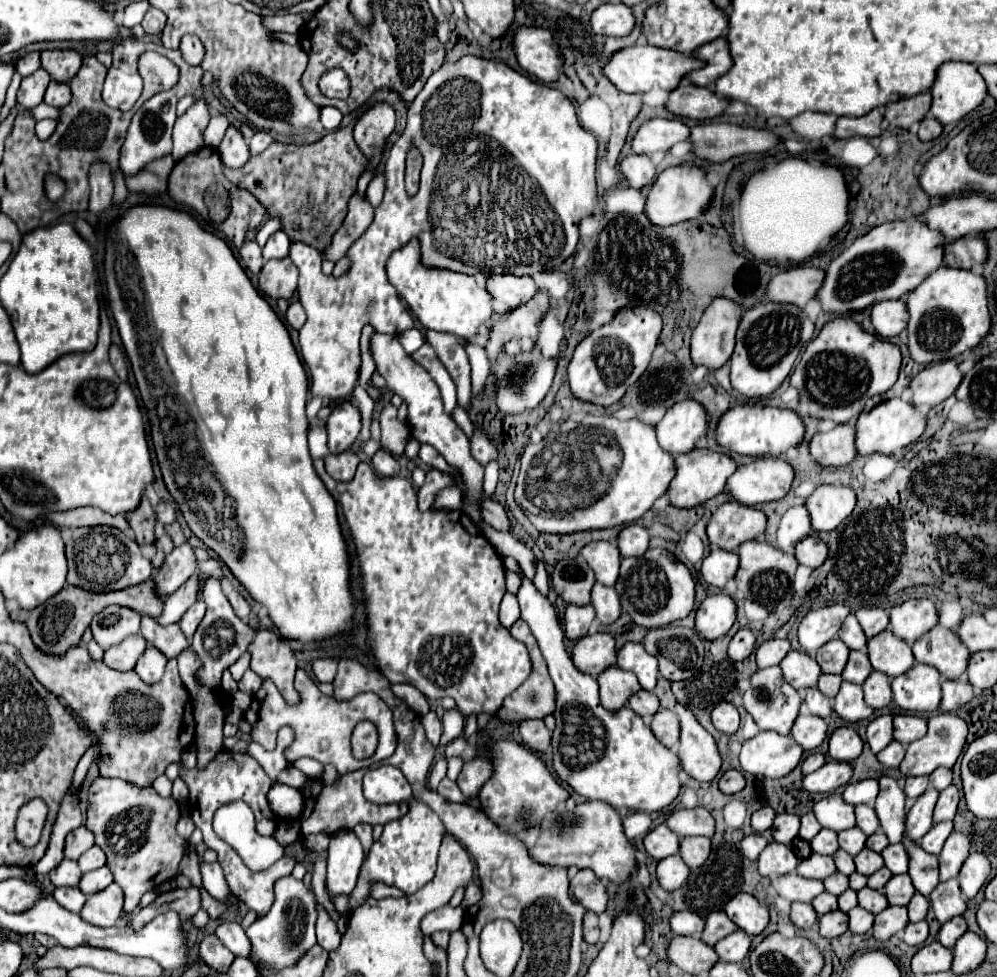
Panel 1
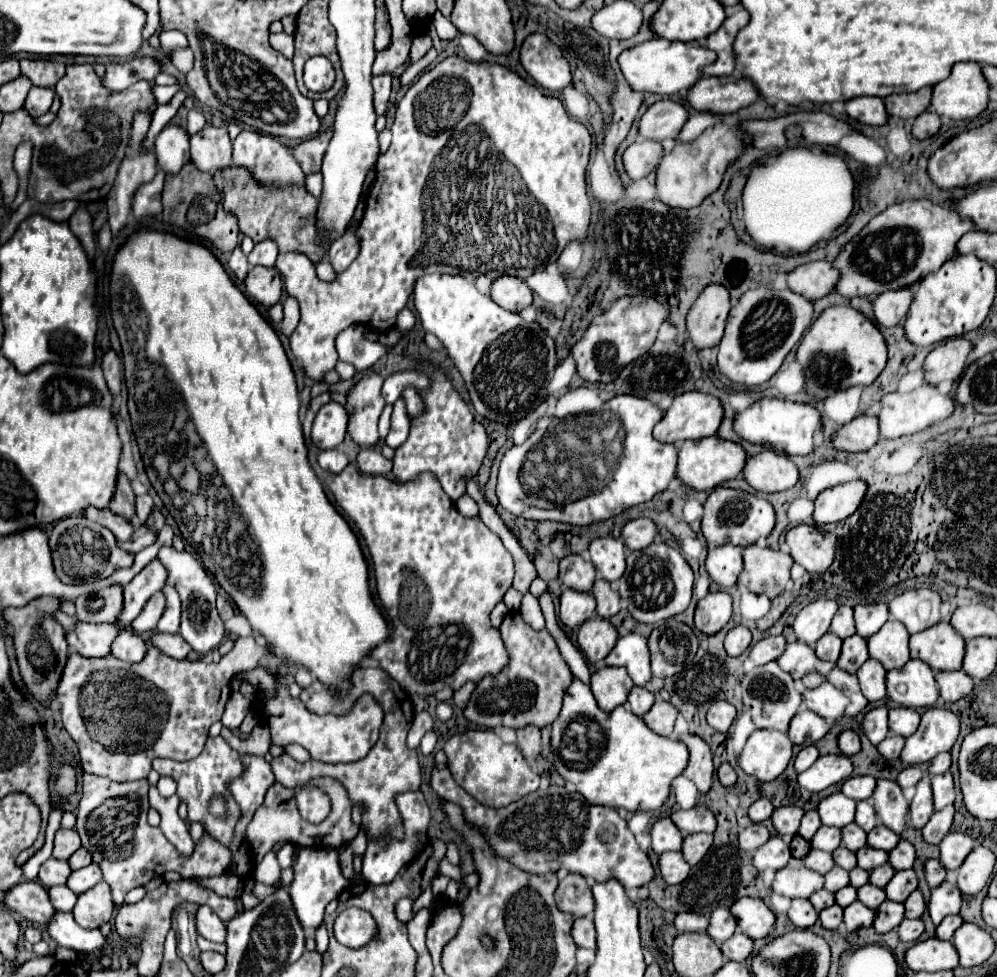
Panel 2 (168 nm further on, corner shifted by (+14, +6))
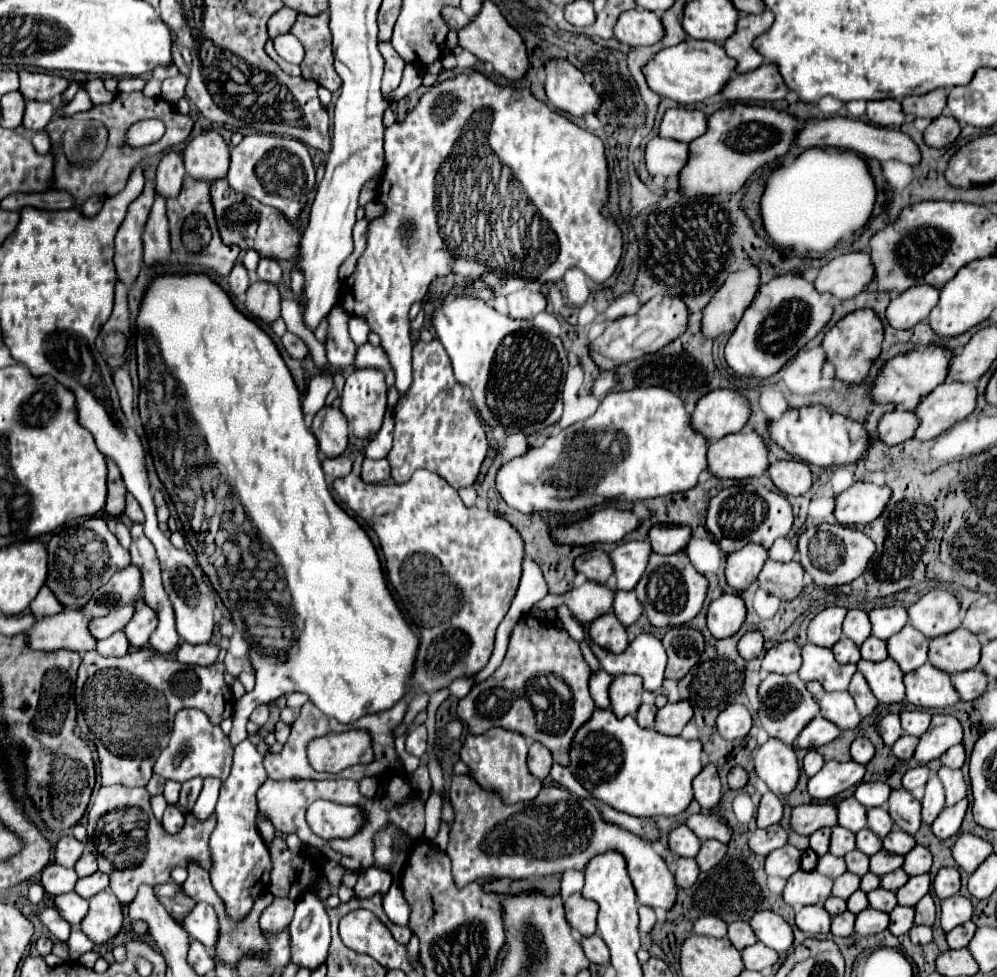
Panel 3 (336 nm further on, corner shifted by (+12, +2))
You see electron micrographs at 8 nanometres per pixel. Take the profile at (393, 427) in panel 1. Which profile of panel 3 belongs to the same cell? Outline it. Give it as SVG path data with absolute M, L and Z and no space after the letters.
M356 368L348 374L340 410L344 412L356 438L370 440L378 434L386 412L386 394L388 388L380 370Z

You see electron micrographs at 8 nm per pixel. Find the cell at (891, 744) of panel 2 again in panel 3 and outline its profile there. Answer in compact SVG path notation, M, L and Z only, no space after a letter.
M902 734L902 736L896 740L896 744L892 744L892 754L894 754L896 758L900 758L900 760L910 760L912 754L914 754L916 744L918 744L918 738Z

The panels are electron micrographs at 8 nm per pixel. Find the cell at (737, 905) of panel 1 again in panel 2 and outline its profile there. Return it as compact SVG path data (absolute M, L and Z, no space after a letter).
M740 898L730 912L736 916L742 932L752 940L766 938L776 924L774 912L760 898Z

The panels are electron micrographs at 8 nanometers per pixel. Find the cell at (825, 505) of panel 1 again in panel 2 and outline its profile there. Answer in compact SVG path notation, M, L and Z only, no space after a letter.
M864 480L846 482L820 492L820 496L816 498L816 512L814 512L816 524L822 526L822 524L846 520L848 516L852 516L852 512L856 512L864 496L866 496Z

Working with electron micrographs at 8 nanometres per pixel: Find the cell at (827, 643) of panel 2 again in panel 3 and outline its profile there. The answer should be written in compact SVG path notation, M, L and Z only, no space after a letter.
M840 638L840 640L834 644L832 652L834 652L834 658L836 658L840 664L856 664L856 662L860 660L860 656L858 656L858 646L856 646L852 640L848 640L848 638Z

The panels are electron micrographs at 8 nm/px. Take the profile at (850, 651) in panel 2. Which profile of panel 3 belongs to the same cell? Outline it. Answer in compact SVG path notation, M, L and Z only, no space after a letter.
M868 636L862 646L860 646L860 656L862 660L870 660L870 662L882 662L886 660L886 642L878 640L874 636Z

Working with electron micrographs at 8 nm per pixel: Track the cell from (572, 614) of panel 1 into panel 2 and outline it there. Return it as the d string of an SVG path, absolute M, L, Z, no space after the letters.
M564 590L560 596L560 622L568 630L576 630L596 612L596 600L590 592Z

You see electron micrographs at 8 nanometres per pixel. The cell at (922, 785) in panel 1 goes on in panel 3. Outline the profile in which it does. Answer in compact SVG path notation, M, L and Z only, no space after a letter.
M916 766L916 768L910 768L904 778L902 778L902 786L906 790L914 790L916 786L924 786L926 780L928 780L928 766Z

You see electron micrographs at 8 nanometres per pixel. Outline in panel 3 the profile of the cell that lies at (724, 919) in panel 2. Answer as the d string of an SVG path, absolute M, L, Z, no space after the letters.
M742 920L728 924L728 938L730 938L730 942L738 950L742 950L744 946L750 946L750 944L756 942L756 936L754 936L750 924L748 922L742 922Z

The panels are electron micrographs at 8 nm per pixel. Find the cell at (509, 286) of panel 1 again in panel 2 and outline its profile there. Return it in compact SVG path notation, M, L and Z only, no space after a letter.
M500 276L492 286L492 300L510 312L519 312L532 304L528 284L516 276Z

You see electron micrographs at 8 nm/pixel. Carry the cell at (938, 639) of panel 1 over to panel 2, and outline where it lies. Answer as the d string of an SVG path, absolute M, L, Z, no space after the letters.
M946 622L910 636L912 658L924 660L934 672L960 670L964 660L964 638Z

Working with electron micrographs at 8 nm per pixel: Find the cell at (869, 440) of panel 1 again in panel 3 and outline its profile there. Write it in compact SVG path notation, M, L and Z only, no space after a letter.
M942 382L932 392L922 396L918 406L912 410L918 418L918 428L914 432L916 440L932 440L952 428L956 422L964 420L974 410L976 388L974 384L962 382Z

